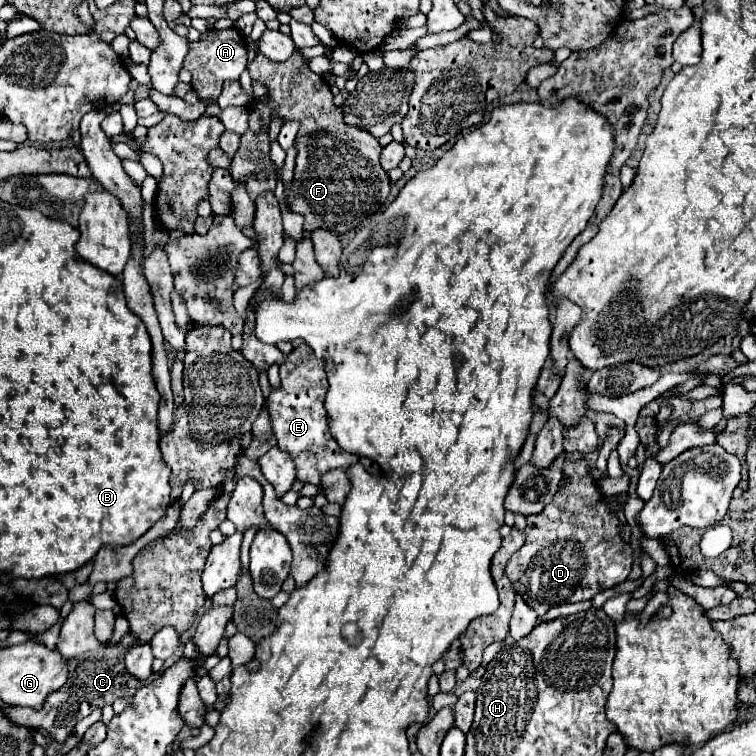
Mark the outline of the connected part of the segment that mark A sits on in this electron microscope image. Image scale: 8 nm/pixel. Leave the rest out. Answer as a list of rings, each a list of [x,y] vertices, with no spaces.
[[[210,29],[200,35],[196,43],[190,43],[188,55],[184,59],[184,69],[192,73],[192,87],[198,93],[200,99],[204,97],[214,97],[218,99],[222,91],[224,81],[236,81],[240,73],[246,69],[246,41],[236,29],[226,29],[226,31],[216,31]]]

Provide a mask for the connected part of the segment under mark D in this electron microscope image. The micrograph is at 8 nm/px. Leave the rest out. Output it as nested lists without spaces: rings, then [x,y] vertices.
[[[566,453],[566,461],[562,467],[562,483],[552,503],[538,515],[526,517],[526,543],[518,549],[506,565],[506,577],[512,581],[514,591],[524,597],[526,605],[532,607],[540,617],[548,613],[554,605],[590,601],[596,593],[610,589],[622,581],[626,581],[632,569],[632,547],[624,543],[618,535],[618,517],[610,509],[608,499],[598,493],[598,485],[590,473],[590,465],[582,457],[582,453]]]

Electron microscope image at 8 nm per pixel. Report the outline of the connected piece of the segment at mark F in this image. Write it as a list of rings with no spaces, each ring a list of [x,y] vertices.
[[[298,51],[282,63],[258,53],[248,69],[254,81],[268,87],[268,99],[250,105],[250,129],[268,127],[274,117],[282,117],[284,123],[300,121],[296,137],[298,157],[288,199],[290,209],[304,217],[304,231],[330,229],[340,235],[378,213],[390,193],[388,173],[380,165],[382,145],[370,133],[344,123],[342,109],[332,105],[328,83],[310,71],[308,61]]]

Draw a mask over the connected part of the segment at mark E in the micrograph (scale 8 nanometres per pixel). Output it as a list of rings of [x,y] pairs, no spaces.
[[[296,343],[292,353],[280,365],[280,379],[282,379],[280,389],[270,391],[268,411],[272,417],[274,433],[278,437],[278,447],[292,455],[296,463],[298,479],[304,483],[320,485],[320,479],[326,471],[336,467],[350,467],[352,463],[358,463],[360,457],[340,449],[340,445],[334,441],[334,437],[328,431],[328,419],[324,409],[324,395],[328,387],[324,361],[316,359],[308,345]]]

